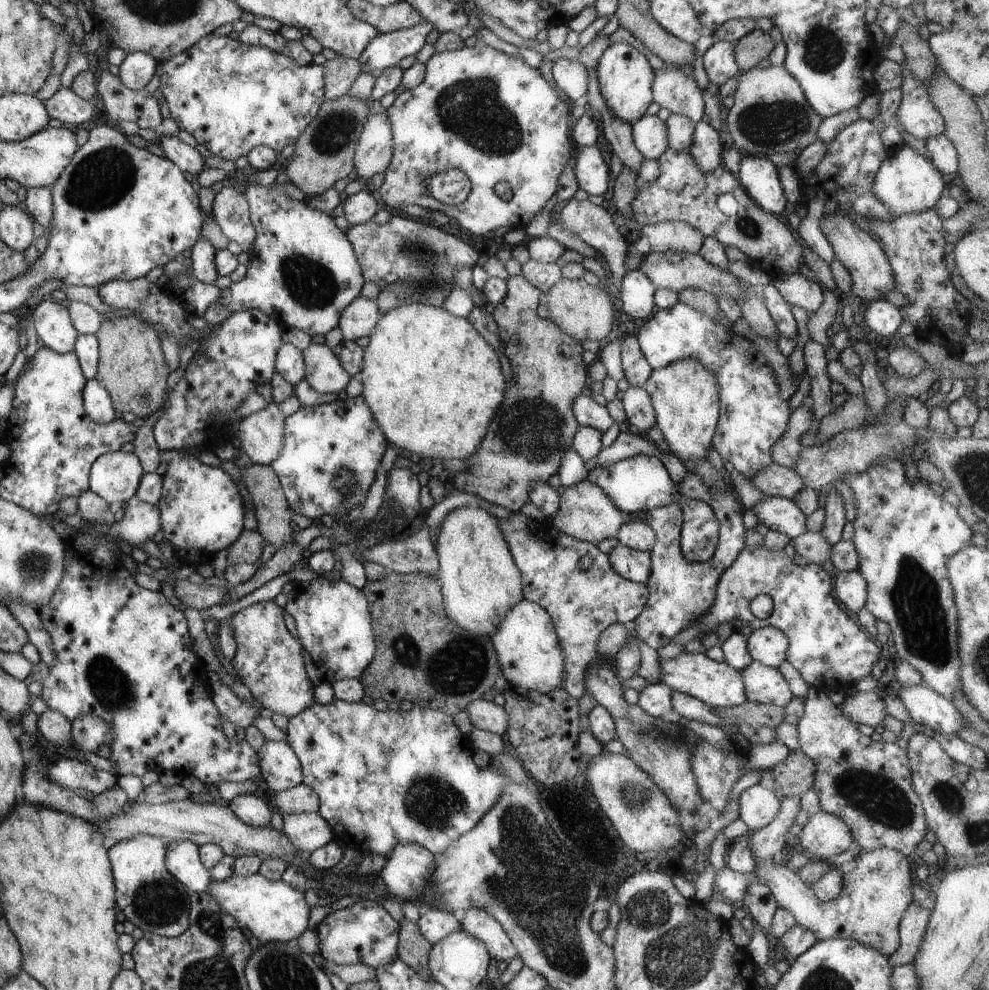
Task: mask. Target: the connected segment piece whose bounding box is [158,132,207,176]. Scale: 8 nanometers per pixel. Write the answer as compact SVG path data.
M160 132L158 144L162 147L167 159L173 161L179 169L186 171L191 176L207 168L204 163L205 158L194 147L184 143L178 137L163 135Z

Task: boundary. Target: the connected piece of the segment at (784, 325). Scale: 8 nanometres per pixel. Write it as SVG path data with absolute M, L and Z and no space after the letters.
M769 283L760 287L766 308L774 319L777 331L784 338L797 338L796 320L790 310L790 303L778 292L778 289Z

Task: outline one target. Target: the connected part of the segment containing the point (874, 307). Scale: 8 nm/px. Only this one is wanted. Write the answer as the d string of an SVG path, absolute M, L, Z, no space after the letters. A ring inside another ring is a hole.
M885 299L870 302L864 311L864 323L880 336L896 335L902 322L900 308Z

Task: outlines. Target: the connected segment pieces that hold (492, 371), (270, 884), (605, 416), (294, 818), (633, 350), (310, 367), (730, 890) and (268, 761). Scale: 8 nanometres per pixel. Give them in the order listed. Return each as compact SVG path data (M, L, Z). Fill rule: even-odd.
M422 303L384 313L369 338L369 344L363 349L363 369L356 378L364 385L361 395L388 444L434 461L468 460L477 451L509 387L494 347L467 318Z
M234 873L230 878L221 881L212 878L212 883L213 887L208 890L209 895L214 897L220 908L230 916L233 916L237 923L242 925L242 928L246 928L247 931L256 936L261 945L295 942L306 931L310 910L304 901L304 894L287 885L284 881L271 881L260 873L248 876Z
M588 391L580 393L571 407L579 426L592 427L604 434L614 424L607 406L594 401Z
M292 813L283 816L282 832L300 850L314 852L334 840L331 826L316 813Z
M625 335L622 339L621 364L624 376L632 387L642 387L653 371L634 336Z
M310 343L303 351L305 380L321 393L338 393L346 389L351 376L328 345Z
M728 866L722 871L715 871L718 873L713 882L715 895L726 898L726 900L732 900L732 902L743 900L751 883L758 878L754 873L732 871Z
M265 740L257 752L262 782L275 793L294 788L303 782L300 761L292 747L284 740Z

